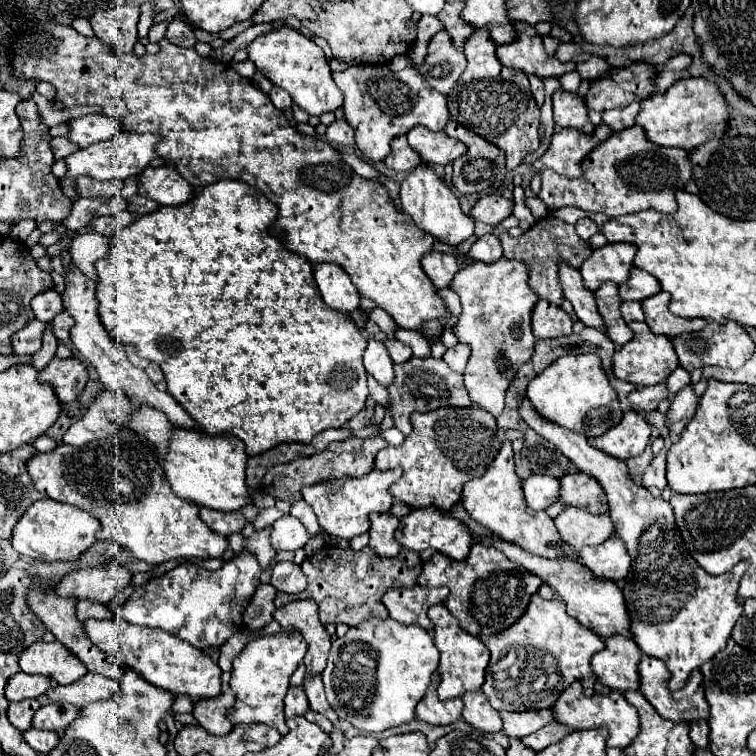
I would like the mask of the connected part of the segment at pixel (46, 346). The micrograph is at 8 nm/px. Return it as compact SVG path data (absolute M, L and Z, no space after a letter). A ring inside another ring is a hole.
M48 325L48 327L46 327L44 341L42 341L42 349L40 349L38 353L32 355L32 365L34 365L38 371L42 371L42 369L54 359L54 355L56 355L56 347L58 347L58 341L56 341L56 337L52 335L50 325Z

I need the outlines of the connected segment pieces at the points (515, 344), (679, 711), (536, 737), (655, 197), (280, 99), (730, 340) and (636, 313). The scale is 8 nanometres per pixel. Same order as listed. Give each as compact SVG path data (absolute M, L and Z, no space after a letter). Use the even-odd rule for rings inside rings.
M500 259L492 265L470 263L456 273L450 289L458 293L462 305L462 313L452 325L452 333L458 337L460 343L470 345L472 349L464 385L476 405L482 405L494 417L498 417L504 409L504 395L516 371L526 361L530 361L534 351L530 315L538 297L528 287L528 267L520 261L510 259ZM498 359L504 359L508 365L504 373L496 365Z
M642 655L638 673L640 673L640 693L658 711L660 717L676 723L680 721L688 723L708 717L704 685L698 679L694 687L694 699L684 701L680 699L680 693L672 693L668 689L668 669L664 661L656 661L654 657Z
M550 723L550 725L546 725L544 729L538 729L536 733L526 735L526 737L522 739L522 743L538 753L538 751L546 749L548 745L554 745L556 741L560 741L560 739L562 739L564 735L568 735L568 733L570 733L568 729L560 729L560 725Z
M638 125L620 133L612 133L606 141L596 145L596 149L592 149L582 163L584 173L576 179L560 177L552 169L540 171L542 189L538 197L550 211L562 207L578 207L590 213L604 213L606 217L620 217L652 207L660 213L674 213L674 193L676 189L684 187L692 175L688 151L648 145L648 141L644 141L644 129Z
M272 87L272 91L268 93L270 95L270 99L272 99L272 103L276 105L276 109L288 109L290 105L292 105L292 99L290 99L290 95L284 91L284 89L280 89L280 87Z
M712 321L698 333L684 333L680 337L674 337L672 345L674 345L674 351L678 355L680 365L686 371L700 369L700 367L706 367L706 365L738 369L754 351L754 341L748 337L748 333L736 321L728 321L724 325Z
M622 301L620 313L626 323L628 321L644 321L644 313L642 313L642 307L638 301Z

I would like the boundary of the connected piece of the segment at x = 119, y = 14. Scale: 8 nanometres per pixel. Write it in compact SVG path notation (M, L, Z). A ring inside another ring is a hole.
M130 5L100 9L90 17L94 35L108 45L116 55L130 53L138 41L136 23L140 19L140 9Z

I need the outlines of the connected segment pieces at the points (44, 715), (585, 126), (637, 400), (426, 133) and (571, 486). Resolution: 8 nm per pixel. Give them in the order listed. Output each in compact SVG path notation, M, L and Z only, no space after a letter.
M50 703L36 711L36 715L32 719L32 727L48 729L48 731L62 731L74 721L76 715L78 715L78 707Z
M558 89L552 95L552 107L554 107L554 121L558 127L572 127L572 129L580 129L584 133L594 131L594 125L588 119L584 99L578 97L576 93Z
M660 383L660 385L654 385L654 387L644 387L644 389L636 389L632 393L628 393L628 401L638 407L638 409L644 409L644 411L652 411L658 407L660 399L670 399L672 395L666 391L666 387Z
M416 127L406 137L410 147L416 149L416 153L420 153L422 161L428 165L448 165L466 153L466 145L448 137L444 131L434 133L430 129Z
M586 473L564 475L560 479L560 503L574 505L588 513L606 513L608 501L600 483L596 483Z

